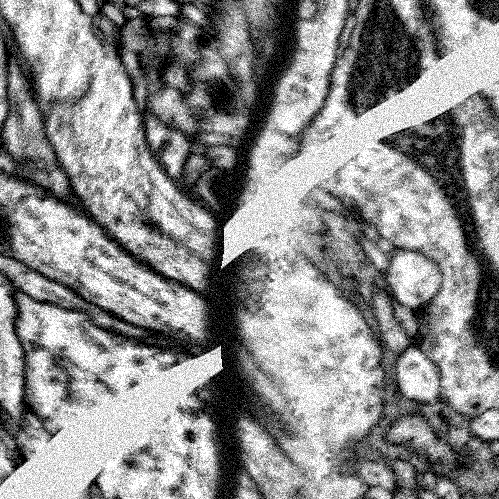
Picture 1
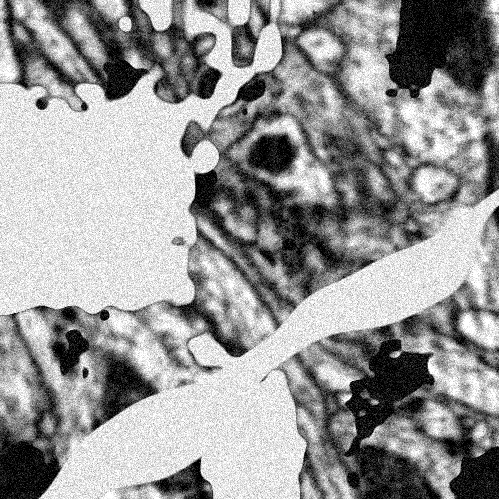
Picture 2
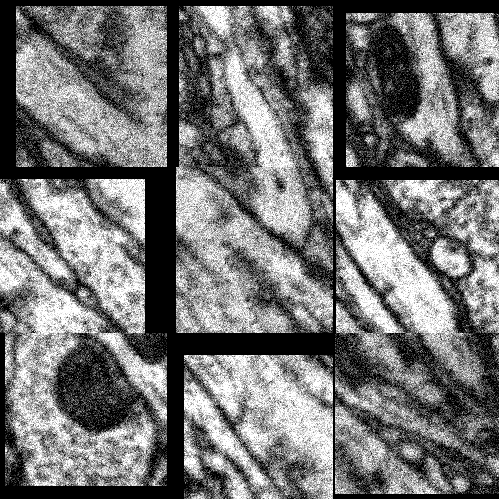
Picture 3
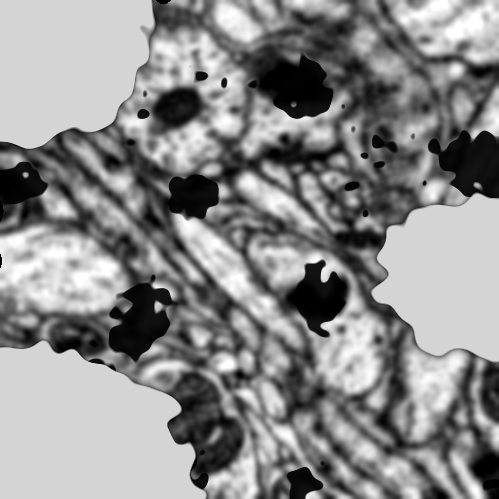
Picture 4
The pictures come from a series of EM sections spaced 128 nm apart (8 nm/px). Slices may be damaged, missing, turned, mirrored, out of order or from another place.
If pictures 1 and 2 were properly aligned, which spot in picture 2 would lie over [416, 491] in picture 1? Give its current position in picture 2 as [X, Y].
[449, 415]

